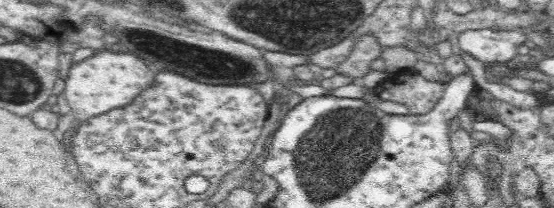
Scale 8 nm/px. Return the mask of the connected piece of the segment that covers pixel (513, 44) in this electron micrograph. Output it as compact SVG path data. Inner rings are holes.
M489 28L466 29L456 32L456 46L460 48L461 54L468 54L476 60L481 60L486 64L507 64L510 58L517 53L516 48L524 44L526 37L516 30L493 31Z

